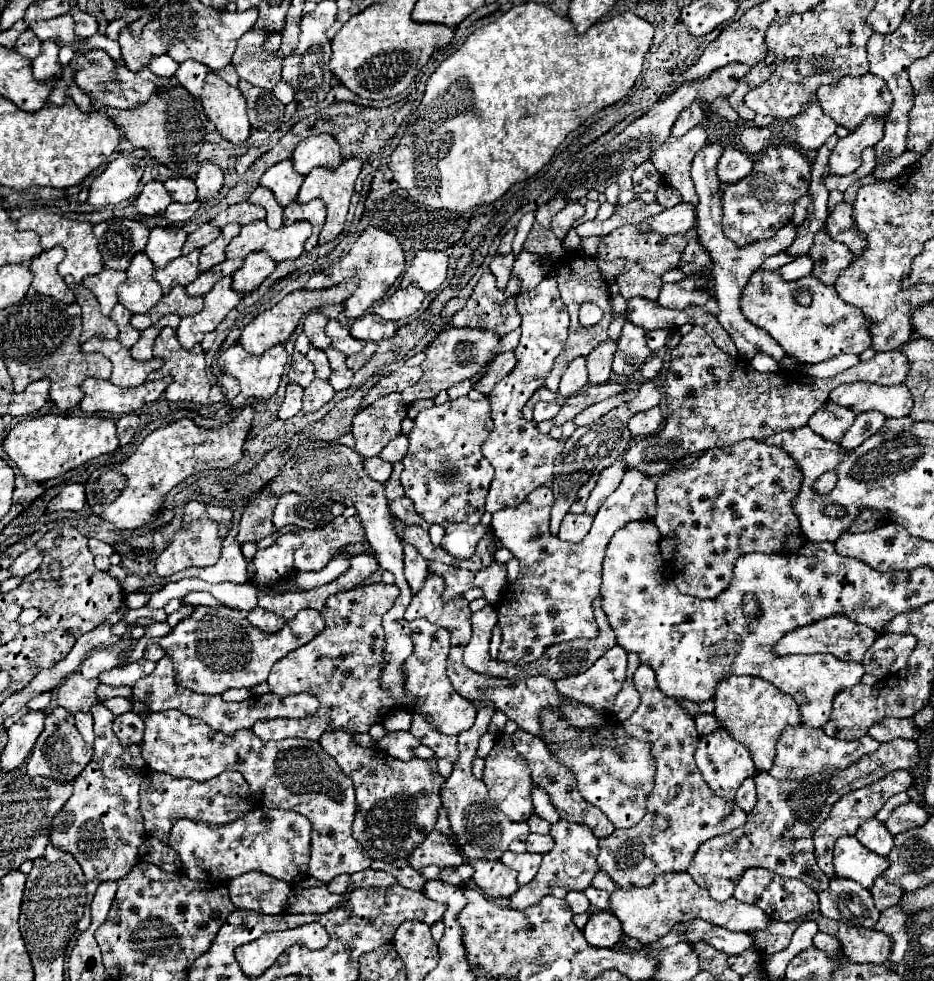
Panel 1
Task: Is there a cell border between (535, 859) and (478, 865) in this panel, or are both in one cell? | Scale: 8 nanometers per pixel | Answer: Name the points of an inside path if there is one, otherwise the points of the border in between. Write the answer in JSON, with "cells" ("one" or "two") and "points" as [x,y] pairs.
{"cells":"two","points":[[499,858],[503,864],[516,870],[518,874],[517,882],[520,886]]}

